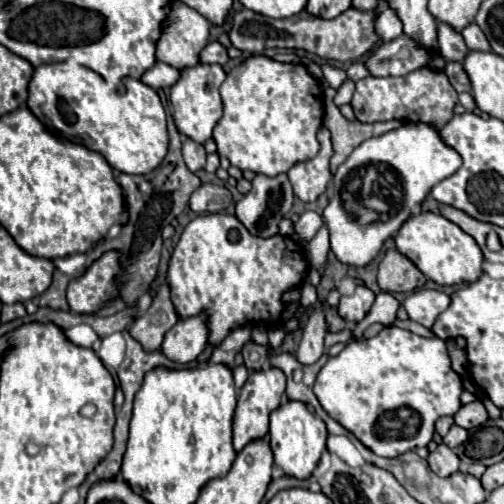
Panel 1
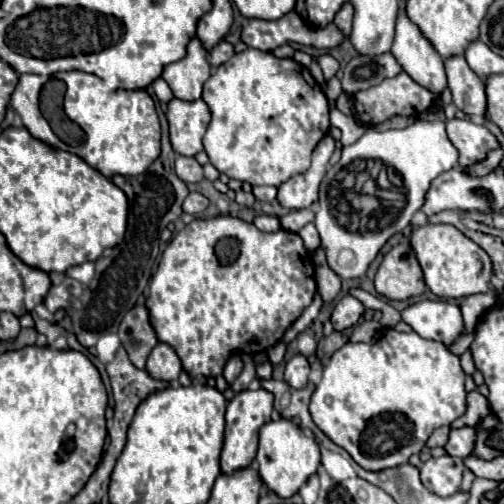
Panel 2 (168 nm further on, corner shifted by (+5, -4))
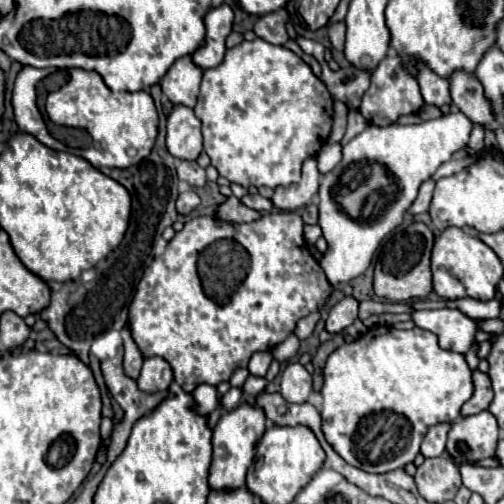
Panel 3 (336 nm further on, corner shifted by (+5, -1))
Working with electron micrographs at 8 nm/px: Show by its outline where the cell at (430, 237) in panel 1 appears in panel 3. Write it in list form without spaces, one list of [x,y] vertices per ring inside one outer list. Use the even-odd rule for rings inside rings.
[[[449,227],[435,239],[431,269],[435,293],[449,301],[463,297],[489,301],[495,297],[497,283],[503,279],[503,263],[499,261],[495,251],[487,247],[479,237],[473,237],[459,227]]]

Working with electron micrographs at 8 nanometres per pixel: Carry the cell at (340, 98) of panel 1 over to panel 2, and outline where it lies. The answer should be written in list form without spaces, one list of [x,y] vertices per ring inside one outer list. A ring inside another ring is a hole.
[[[329,54],[321,55],[317,58],[324,77],[333,77],[340,68],[339,62]]]

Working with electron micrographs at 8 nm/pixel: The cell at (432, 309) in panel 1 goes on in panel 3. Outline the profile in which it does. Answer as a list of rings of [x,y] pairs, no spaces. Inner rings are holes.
[[[433,309],[433,311],[415,311],[413,323],[421,329],[427,329],[439,337],[439,347],[455,353],[467,353],[475,343],[477,323],[469,319],[459,309]]]

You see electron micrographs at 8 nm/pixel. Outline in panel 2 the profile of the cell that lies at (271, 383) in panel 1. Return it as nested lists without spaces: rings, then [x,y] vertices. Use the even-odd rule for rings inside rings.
[[[265,388],[243,390],[235,394],[235,398],[227,404],[227,414],[225,414],[225,444],[221,450],[221,472],[231,474],[253,462],[257,454],[259,428],[271,420],[271,412],[273,412],[273,396]]]

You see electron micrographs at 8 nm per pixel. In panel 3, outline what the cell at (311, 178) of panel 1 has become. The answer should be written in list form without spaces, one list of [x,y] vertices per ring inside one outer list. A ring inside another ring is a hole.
[[[309,157],[303,163],[303,175],[301,175],[301,181],[299,183],[289,185],[289,187],[277,187],[275,189],[275,195],[271,197],[273,205],[277,209],[281,209],[281,211],[301,209],[317,193],[319,179],[321,179],[321,173],[317,171],[317,161],[315,161],[315,157]]]

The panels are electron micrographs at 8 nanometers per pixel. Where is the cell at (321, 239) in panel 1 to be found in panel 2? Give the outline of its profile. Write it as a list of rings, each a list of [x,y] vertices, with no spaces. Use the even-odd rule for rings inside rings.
[[[315,292],[315,298],[313,298],[313,302],[303,310],[303,314],[295,320],[295,324],[285,332],[285,336],[283,336],[283,342],[291,342],[293,338],[297,338],[297,334],[301,334],[313,320],[315,320],[315,316],[319,314],[319,310],[321,310],[321,304],[323,304],[323,300],[321,300],[321,294],[319,292]]]

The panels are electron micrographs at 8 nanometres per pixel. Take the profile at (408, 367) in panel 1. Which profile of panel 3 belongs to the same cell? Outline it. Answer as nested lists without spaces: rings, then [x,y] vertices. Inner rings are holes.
[[[377,325],[353,343],[335,349],[323,369],[323,433],[329,445],[353,467],[367,473],[389,473],[411,463],[431,425],[453,423],[461,405],[471,397],[471,369],[461,353],[439,347],[431,331],[413,327],[399,331],[389,325]]]

